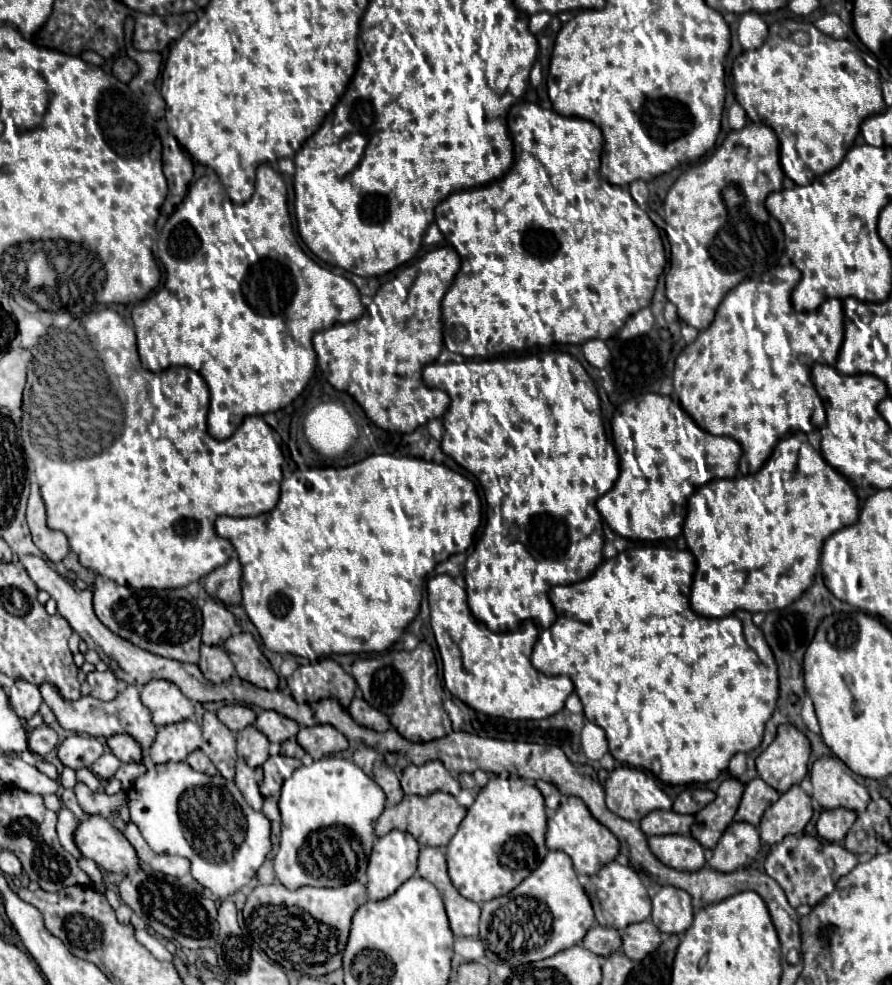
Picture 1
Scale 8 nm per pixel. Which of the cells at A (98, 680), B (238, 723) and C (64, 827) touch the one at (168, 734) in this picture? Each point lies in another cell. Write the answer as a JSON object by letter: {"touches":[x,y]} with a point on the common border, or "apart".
{"A":"apart","B":"apart","C":"apart"}

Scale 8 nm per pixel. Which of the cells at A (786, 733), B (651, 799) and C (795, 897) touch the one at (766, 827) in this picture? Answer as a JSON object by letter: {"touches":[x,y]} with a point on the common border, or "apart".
{"A":{"touches":[789,787]},"B":"apart","C":{"touches":[786,836]}}

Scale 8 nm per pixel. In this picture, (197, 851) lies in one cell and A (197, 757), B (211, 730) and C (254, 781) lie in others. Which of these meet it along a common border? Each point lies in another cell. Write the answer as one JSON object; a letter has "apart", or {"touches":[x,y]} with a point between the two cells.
{"A":{"touches":[194,768]},"B":{"touches":[225,778]},"C":{"touches":[244,798]}}

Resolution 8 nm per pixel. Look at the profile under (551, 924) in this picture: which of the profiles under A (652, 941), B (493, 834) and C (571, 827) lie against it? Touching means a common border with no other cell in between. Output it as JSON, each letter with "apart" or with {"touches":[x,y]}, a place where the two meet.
{"A":"apart","B":{"touches":[520,882]},"C":{"touches":[569,858]}}

